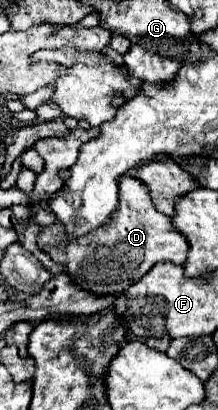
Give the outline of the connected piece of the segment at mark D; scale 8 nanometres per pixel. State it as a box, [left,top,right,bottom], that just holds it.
[37,174,189,296]

